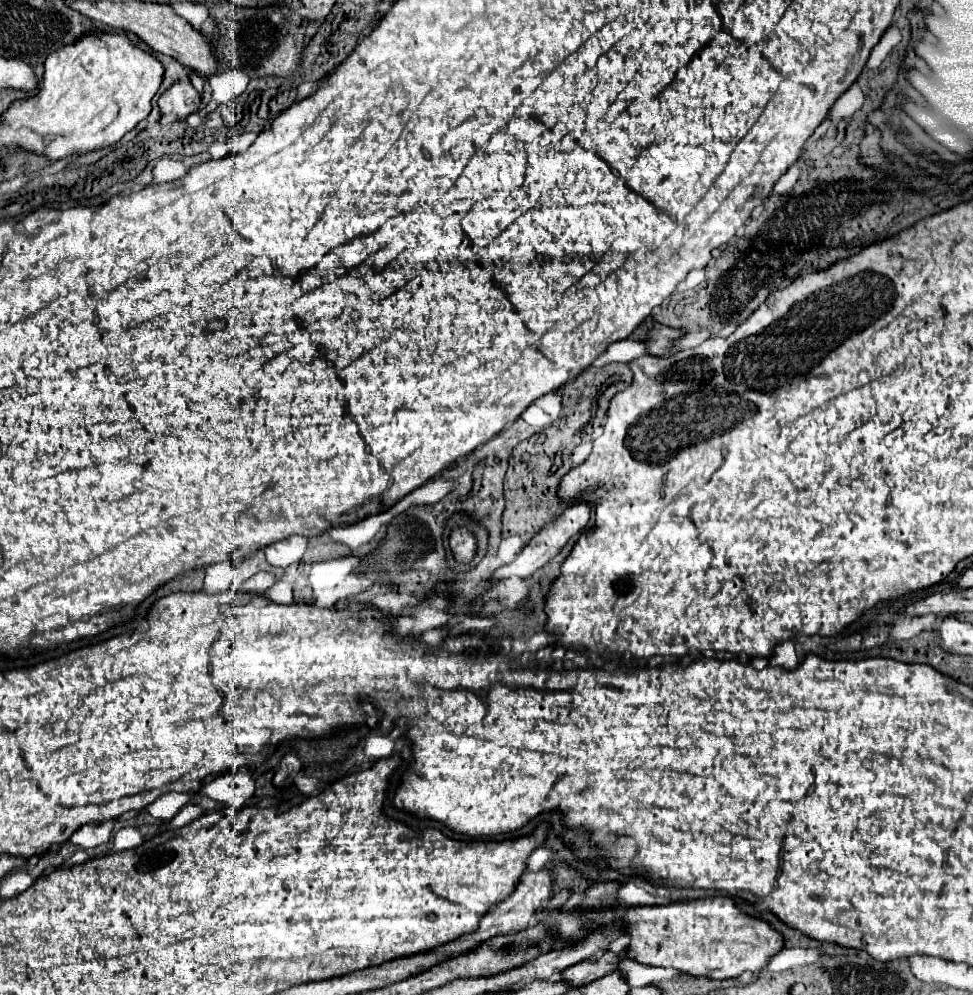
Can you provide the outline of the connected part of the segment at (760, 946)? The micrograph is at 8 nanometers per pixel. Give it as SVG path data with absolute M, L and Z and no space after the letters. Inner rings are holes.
M708 896L688 902L676 902L666 906L636 906L622 914L626 920L626 934L632 936L626 954L642 964L676 968L692 976L710 976L710 978L736 978L742 972L760 972L782 948L784 936L770 926L770 922L744 914L738 904L728 896Z

